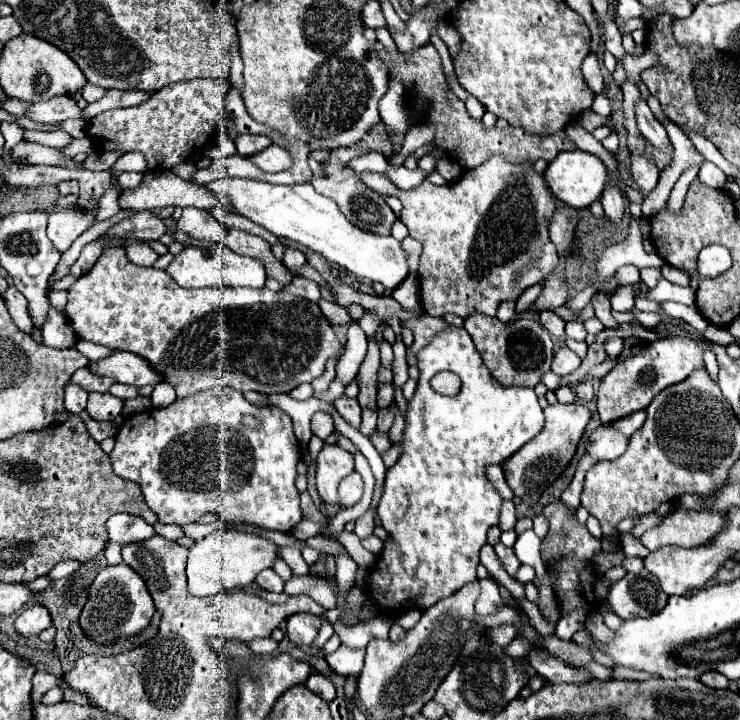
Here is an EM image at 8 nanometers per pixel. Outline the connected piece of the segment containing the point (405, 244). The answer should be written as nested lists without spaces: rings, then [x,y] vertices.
[[[407,236],[407,238],[401,242],[401,248],[405,250],[405,254],[407,254],[411,260],[419,260],[419,256],[421,256],[421,244],[419,244],[415,238]]]

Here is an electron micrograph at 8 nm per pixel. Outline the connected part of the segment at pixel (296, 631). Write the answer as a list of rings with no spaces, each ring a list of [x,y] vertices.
[[[295,614],[287,620],[287,636],[295,646],[311,646],[321,628],[319,616]]]

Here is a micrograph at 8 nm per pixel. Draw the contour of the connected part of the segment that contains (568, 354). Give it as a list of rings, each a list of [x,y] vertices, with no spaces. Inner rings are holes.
[[[565,346],[565,348],[561,348],[561,350],[555,354],[555,360],[553,360],[551,370],[553,370],[555,374],[559,374],[559,376],[565,376],[565,374],[571,374],[573,370],[577,370],[579,364],[581,364],[581,358]]]

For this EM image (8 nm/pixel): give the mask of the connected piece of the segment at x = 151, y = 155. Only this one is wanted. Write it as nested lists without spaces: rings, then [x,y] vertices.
[[[189,80],[175,82],[155,92],[147,102],[131,108],[103,112],[89,120],[87,136],[95,150],[139,150],[145,154],[151,170],[171,170],[193,154],[209,150],[227,130],[225,98],[231,84],[227,80]]]

